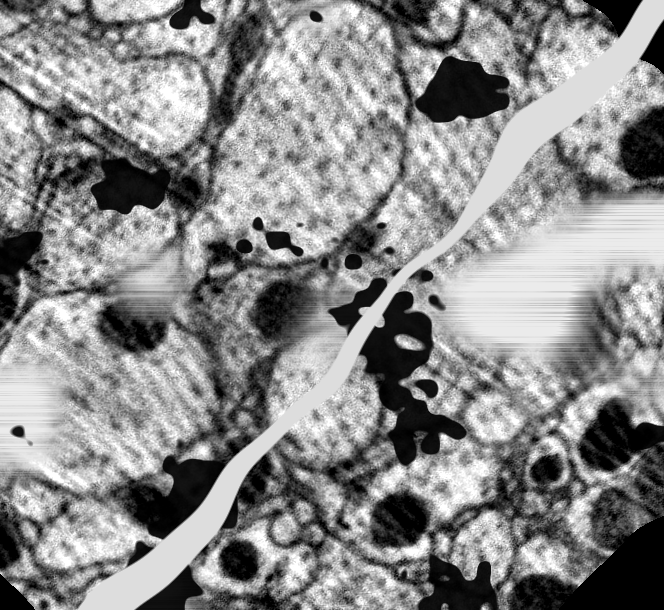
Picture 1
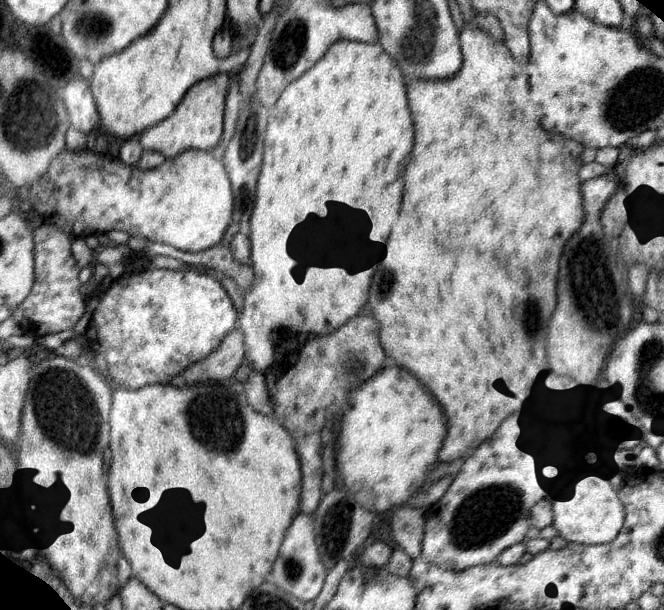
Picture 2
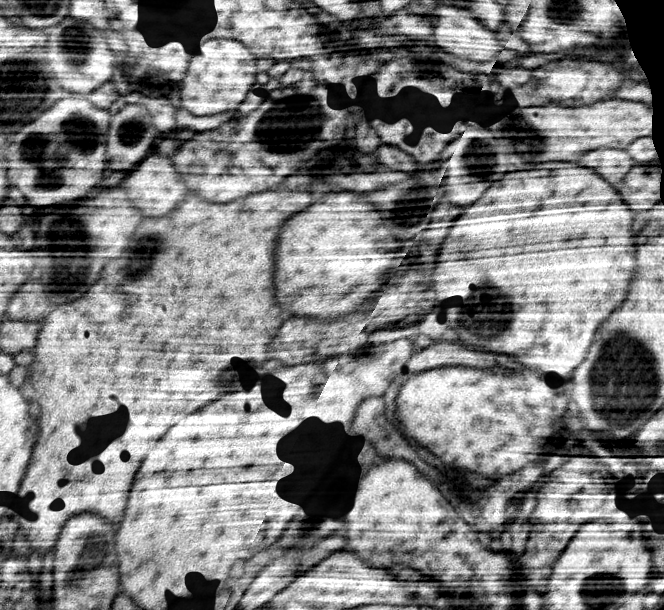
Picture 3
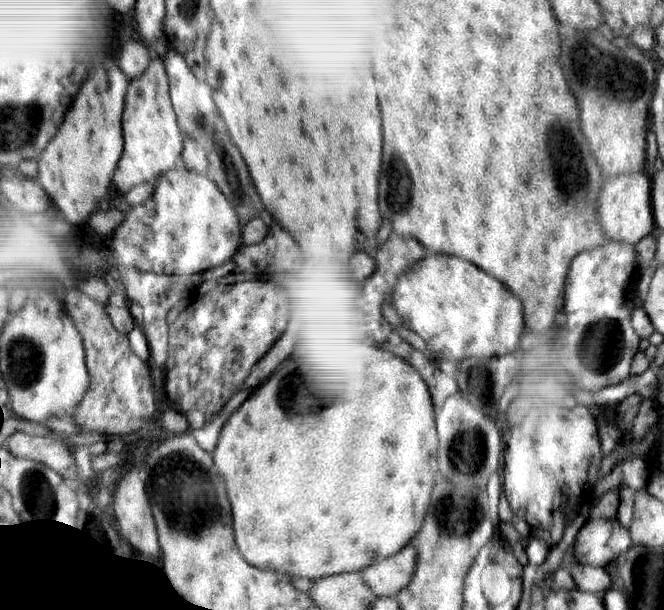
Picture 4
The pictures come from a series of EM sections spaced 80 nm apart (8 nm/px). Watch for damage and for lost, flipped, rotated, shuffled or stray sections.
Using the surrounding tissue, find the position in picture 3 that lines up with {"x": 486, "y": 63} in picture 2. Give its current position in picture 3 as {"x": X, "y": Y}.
{"x": 45, "y": 520}

